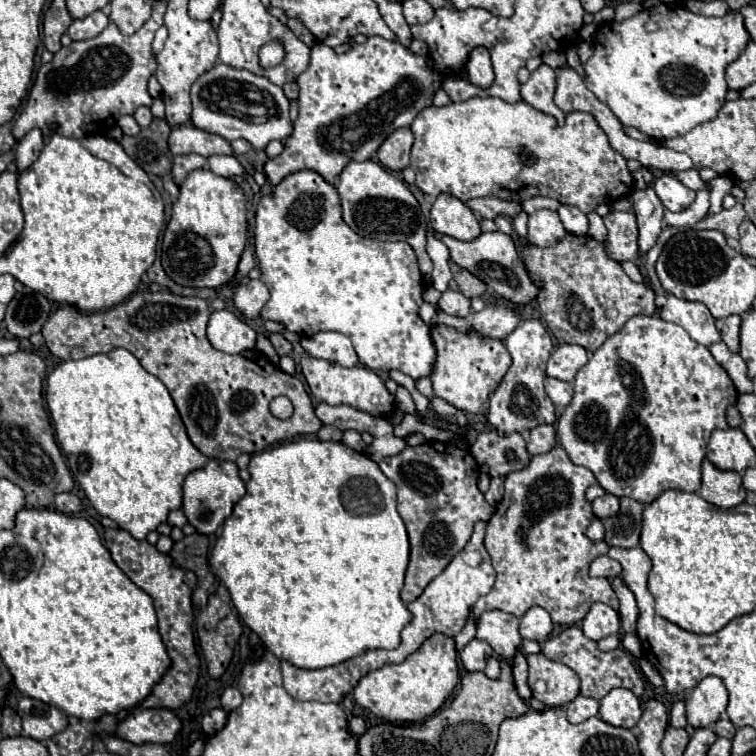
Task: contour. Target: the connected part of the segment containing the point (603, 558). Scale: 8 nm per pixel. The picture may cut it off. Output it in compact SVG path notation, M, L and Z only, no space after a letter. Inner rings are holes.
M599 555L591 567L589 567L589 575L591 577L607 577L613 579L617 573L621 573L621 563L611 559L609 555Z

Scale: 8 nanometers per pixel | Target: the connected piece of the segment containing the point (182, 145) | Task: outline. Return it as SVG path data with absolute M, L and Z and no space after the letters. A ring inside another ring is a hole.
M177 125L171 129L169 135L169 149L173 155L183 155L183 153L199 153L203 157L211 155L231 155L233 149L229 141L223 137L197 129L193 125Z

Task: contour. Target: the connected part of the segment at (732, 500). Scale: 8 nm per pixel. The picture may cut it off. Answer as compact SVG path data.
M703 461L703 483L699 495L721 507L733 509L745 501L745 487L741 485L741 475L737 471L721 471L711 461Z

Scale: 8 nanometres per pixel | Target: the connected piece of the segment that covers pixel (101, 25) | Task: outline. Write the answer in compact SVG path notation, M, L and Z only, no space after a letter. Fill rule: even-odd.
M95 11L95 13L91 13L89 17L75 19L75 21L69 25L67 35L69 35L73 41L85 41L85 39L91 39L91 37L97 37L107 25L109 25L109 17L107 17L103 11Z

